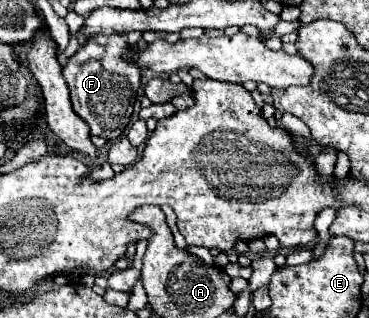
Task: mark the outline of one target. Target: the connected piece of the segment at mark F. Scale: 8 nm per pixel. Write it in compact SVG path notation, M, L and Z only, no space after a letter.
M94 35L62 71L74 113L90 125L92 135L104 137L106 141L114 141L124 133L140 89L140 71L138 67L130 67L130 63L122 63L122 51L130 51L126 35Z

